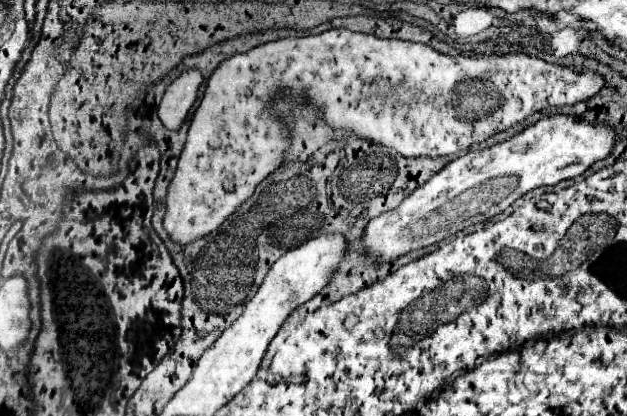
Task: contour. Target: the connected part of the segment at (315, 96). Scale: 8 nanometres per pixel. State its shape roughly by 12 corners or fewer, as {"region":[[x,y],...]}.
{"region":[[350,30],[210,76],[168,186],[194,242],[280,168],[270,98],[406,158],[468,150],[606,80]]}

